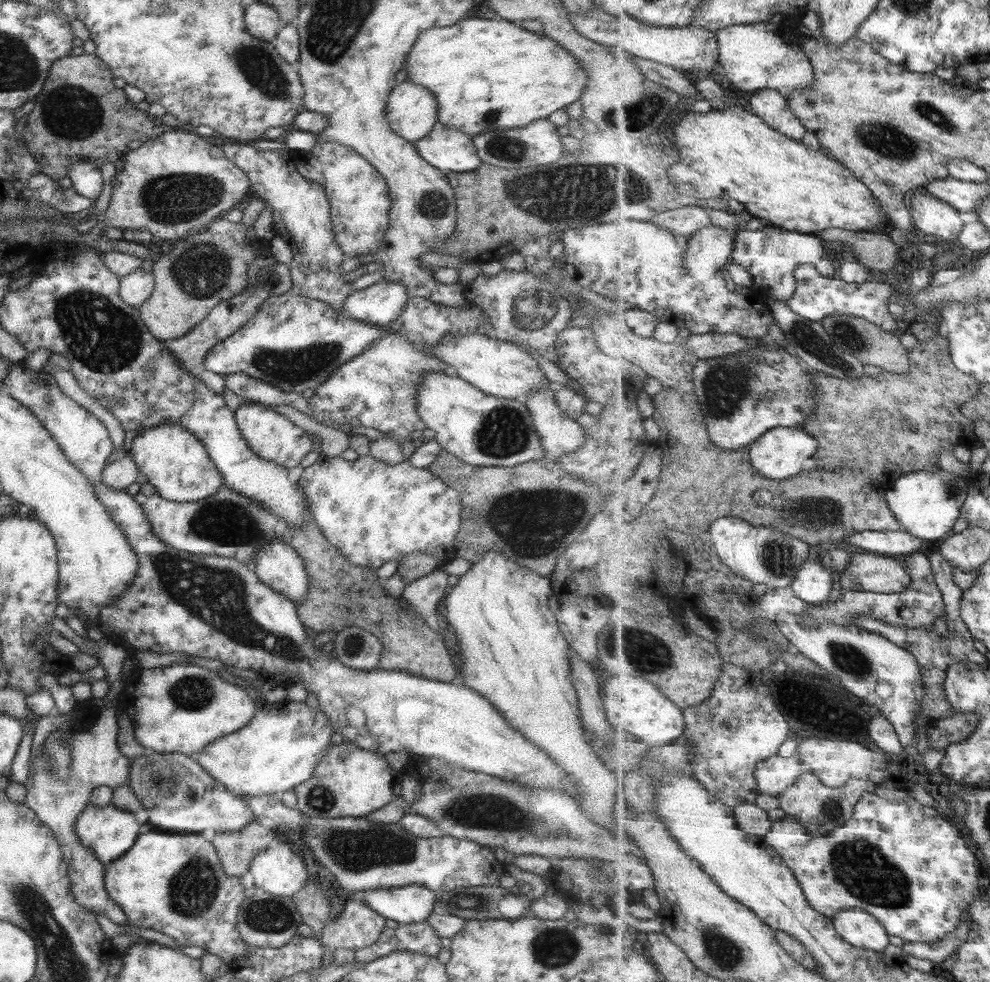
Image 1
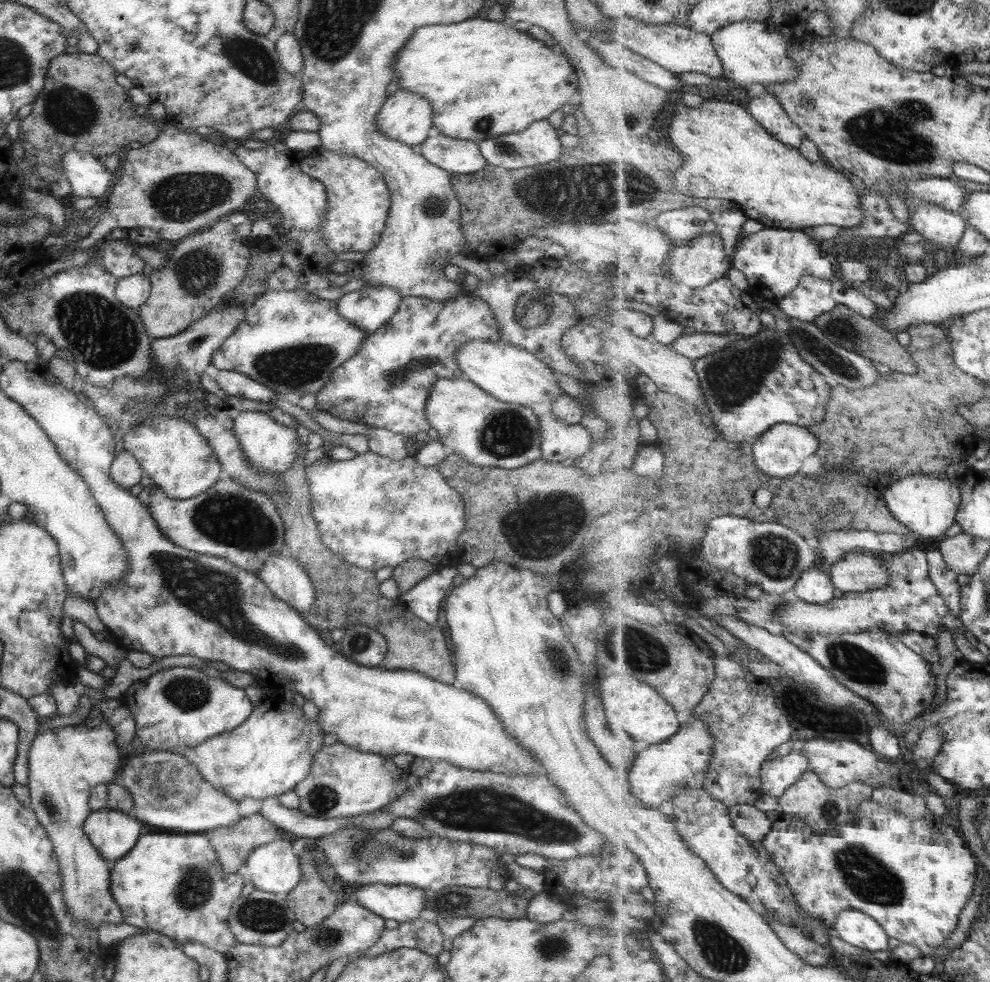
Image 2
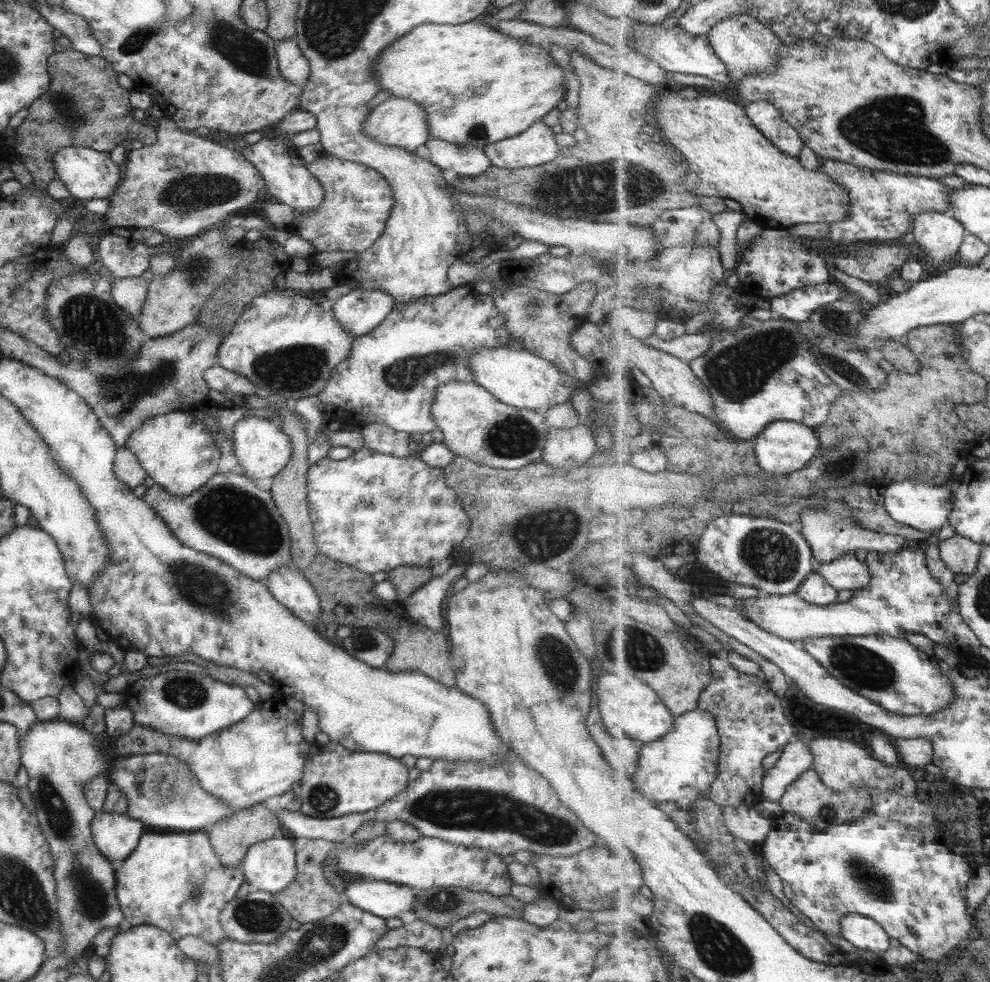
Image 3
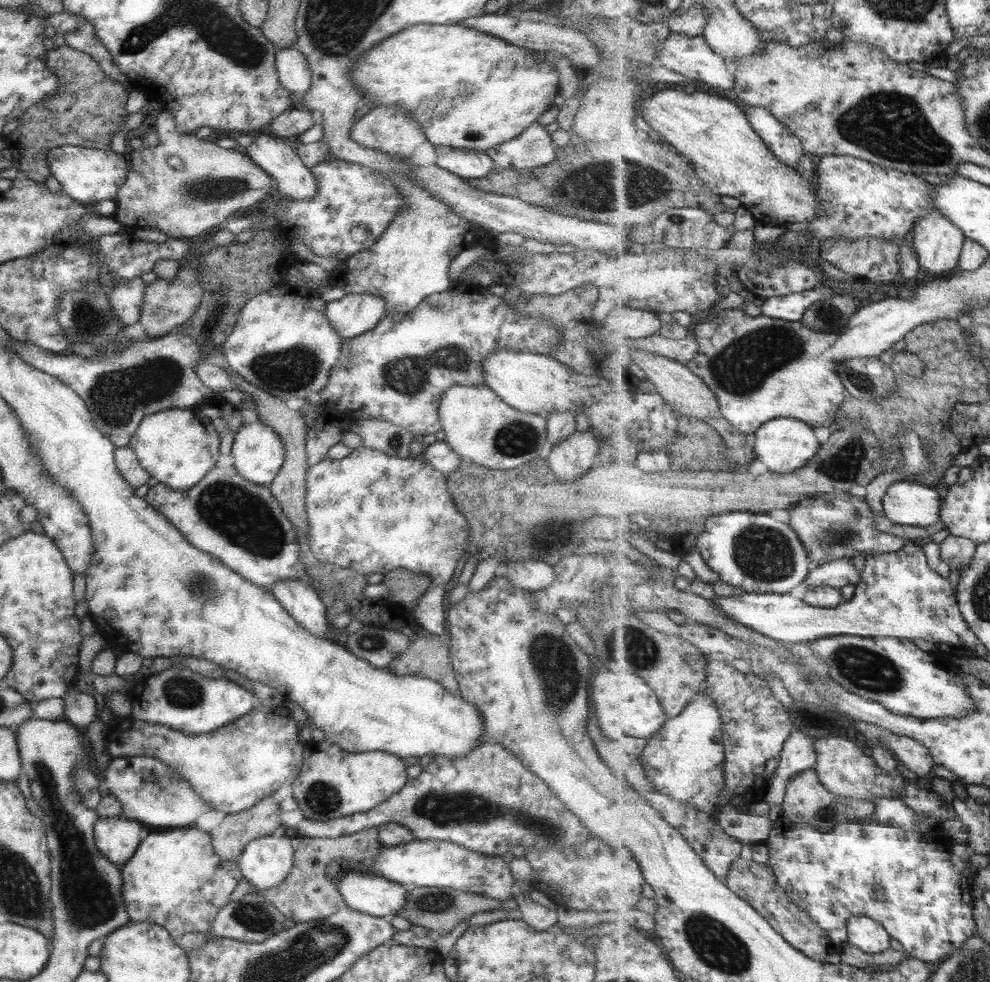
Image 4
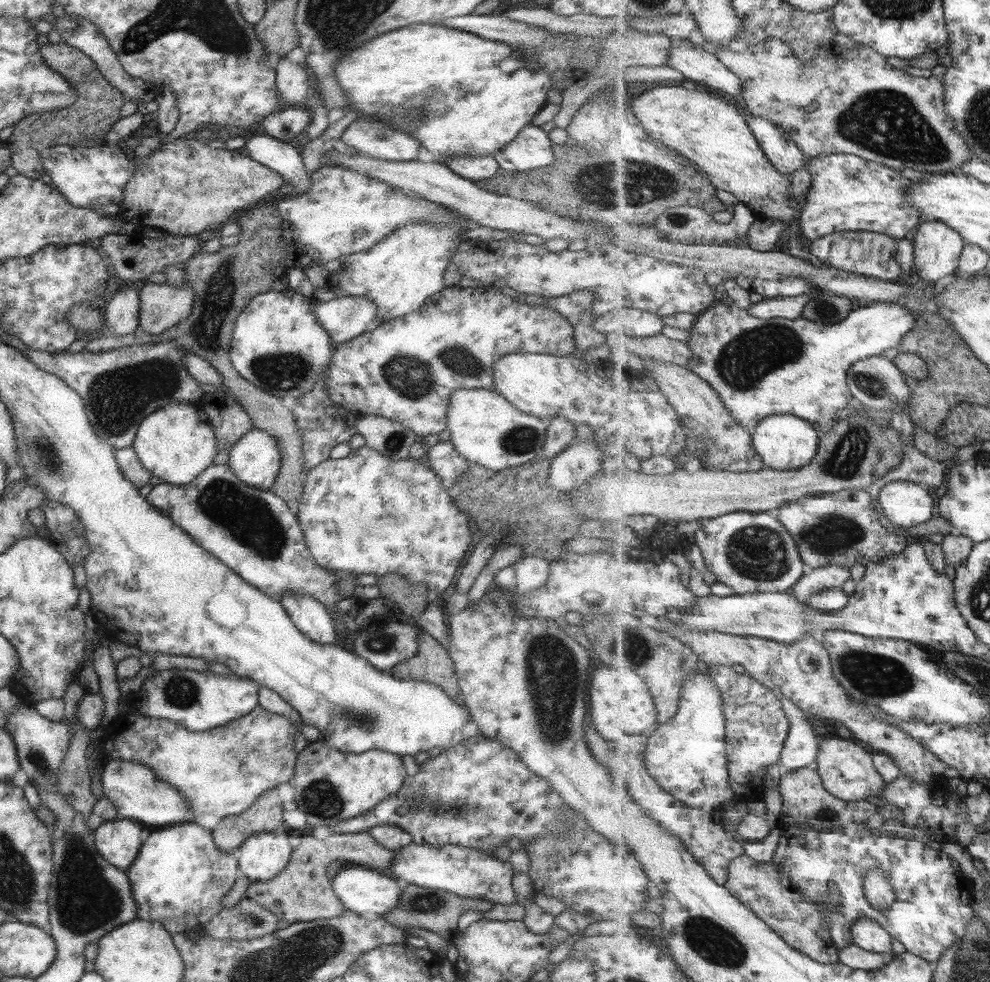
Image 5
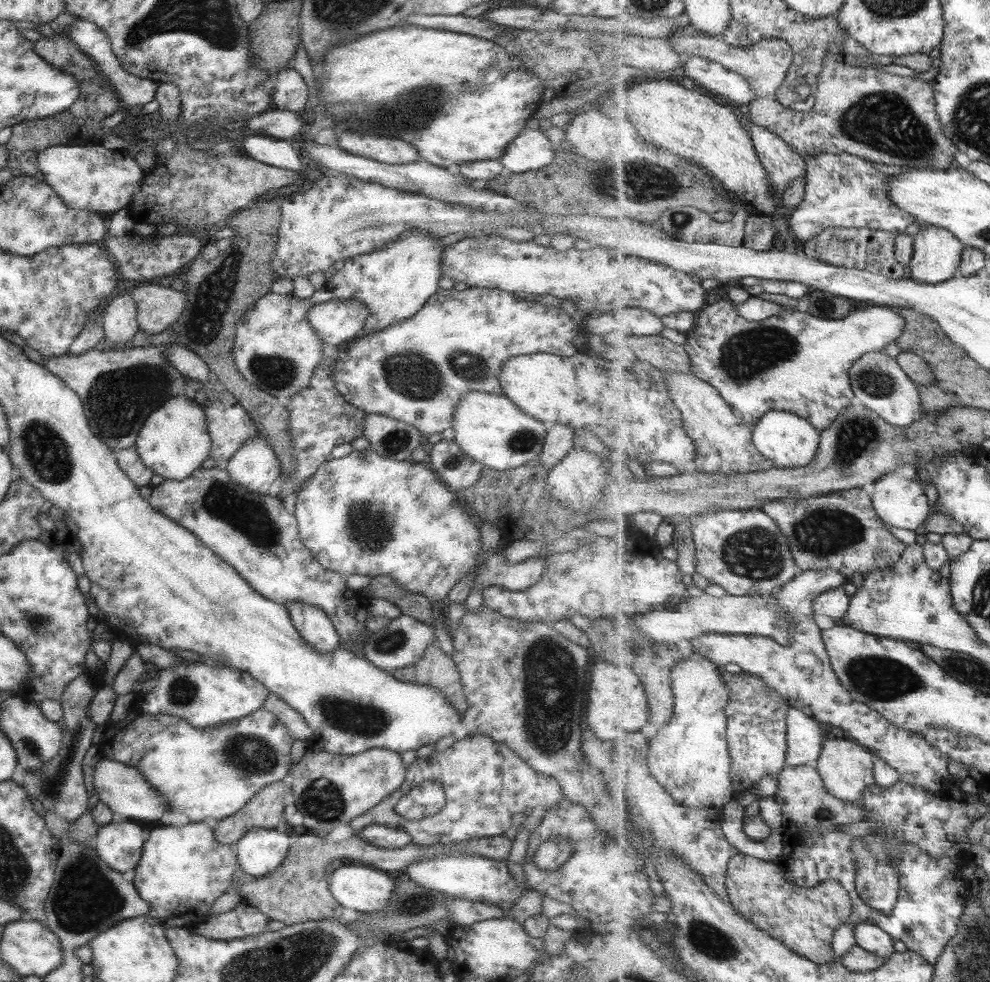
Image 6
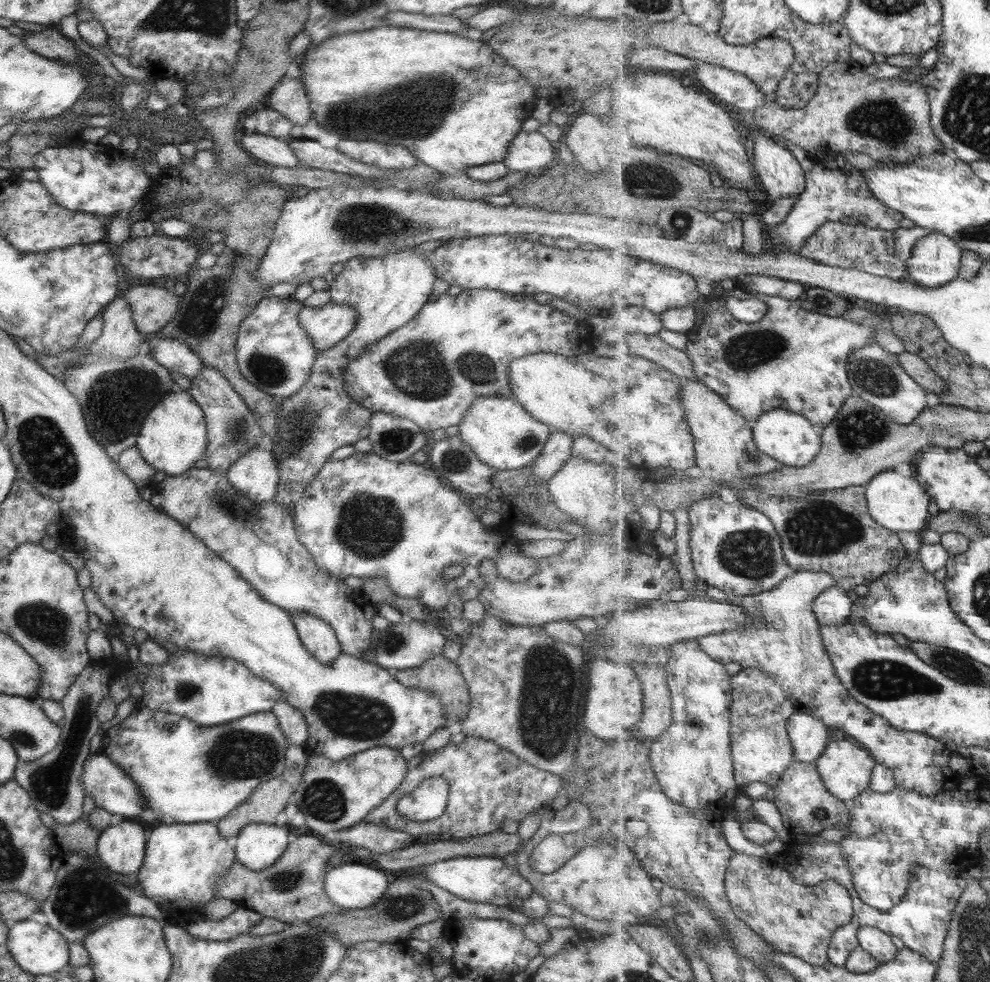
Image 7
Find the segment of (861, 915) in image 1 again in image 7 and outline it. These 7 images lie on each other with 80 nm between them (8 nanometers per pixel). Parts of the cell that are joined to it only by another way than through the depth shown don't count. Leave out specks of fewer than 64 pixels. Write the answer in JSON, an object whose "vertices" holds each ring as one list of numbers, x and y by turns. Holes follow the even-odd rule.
{"vertices":[[863,926,858,932,858,939,860,946,881,963,895,960,900,952,893,944,891,935,888,932,883,932,880,928]]}

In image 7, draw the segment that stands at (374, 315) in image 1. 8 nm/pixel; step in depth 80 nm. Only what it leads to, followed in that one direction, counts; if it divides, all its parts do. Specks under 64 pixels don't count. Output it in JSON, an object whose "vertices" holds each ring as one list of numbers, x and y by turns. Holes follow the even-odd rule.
{"vertices":[[328,302,318,307,303,305,296,317,318,353,331,348,349,335,356,316,353,308,346,304]]}

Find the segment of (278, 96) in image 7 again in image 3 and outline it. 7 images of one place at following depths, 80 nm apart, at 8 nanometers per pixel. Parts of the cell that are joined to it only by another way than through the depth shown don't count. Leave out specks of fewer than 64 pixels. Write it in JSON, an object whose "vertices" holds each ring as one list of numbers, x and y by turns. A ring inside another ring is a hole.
{"vertices":[[293,38,275,42,274,54,281,77,287,83,302,88,307,83,309,66]]}

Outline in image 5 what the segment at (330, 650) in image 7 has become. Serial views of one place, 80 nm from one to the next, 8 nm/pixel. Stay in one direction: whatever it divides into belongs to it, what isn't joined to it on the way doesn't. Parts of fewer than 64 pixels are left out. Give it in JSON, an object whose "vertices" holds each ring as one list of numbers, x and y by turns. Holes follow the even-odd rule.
{"vertices":[[295,593,281,595,278,602,285,609,295,628,309,640,319,644,334,644,335,628,331,614,321,603]]}

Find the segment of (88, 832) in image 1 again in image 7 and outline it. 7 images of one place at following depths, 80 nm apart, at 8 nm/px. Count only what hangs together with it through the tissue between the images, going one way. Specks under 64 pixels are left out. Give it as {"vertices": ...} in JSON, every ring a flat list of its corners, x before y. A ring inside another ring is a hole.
{"vertices":[[123,821,118,825,109,825,97,837,96,853,101,864,118,875,133,874,141,866,145,850,145,832,138,823]]}

